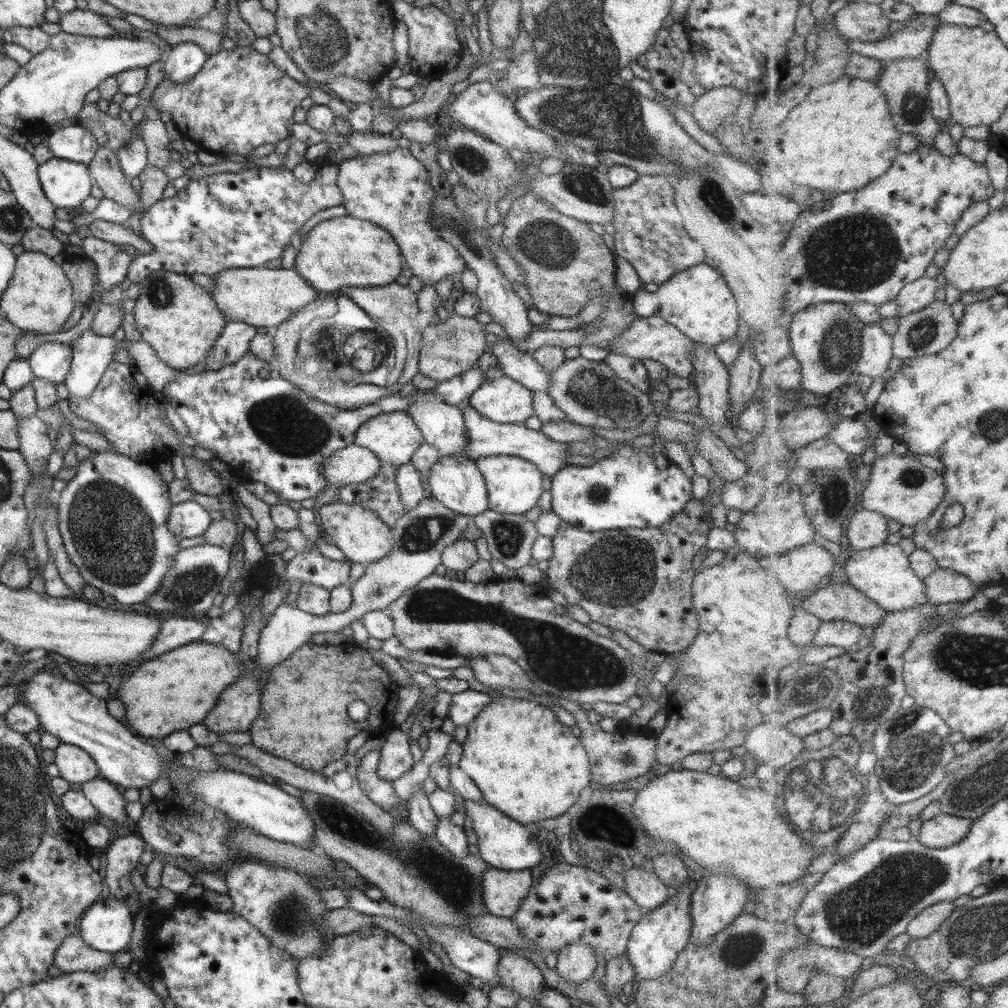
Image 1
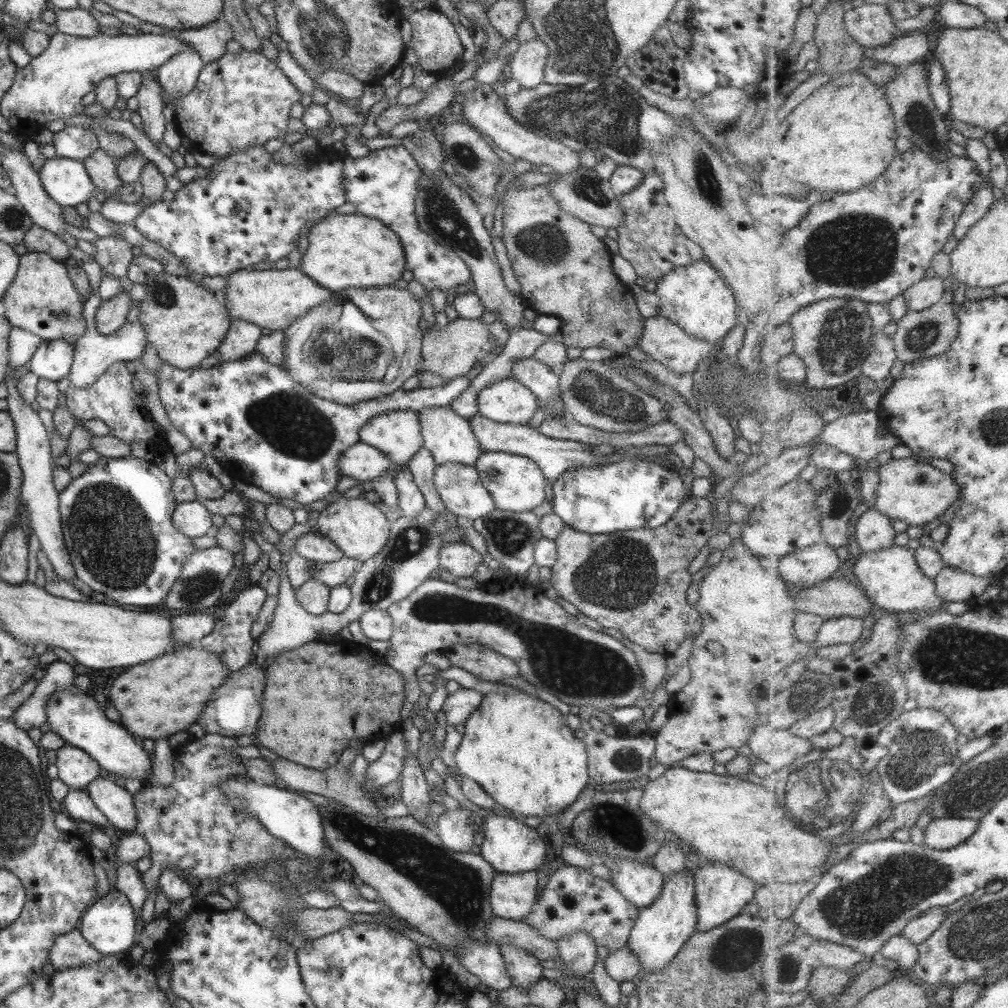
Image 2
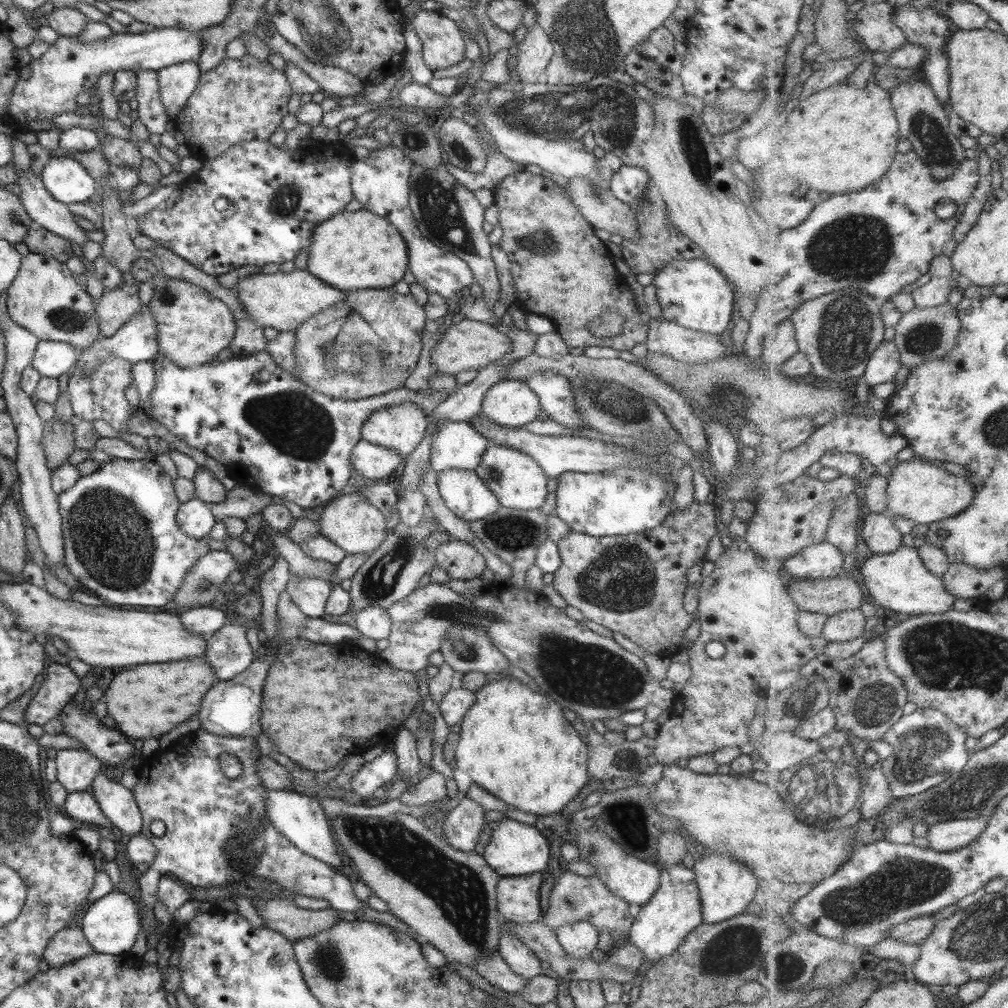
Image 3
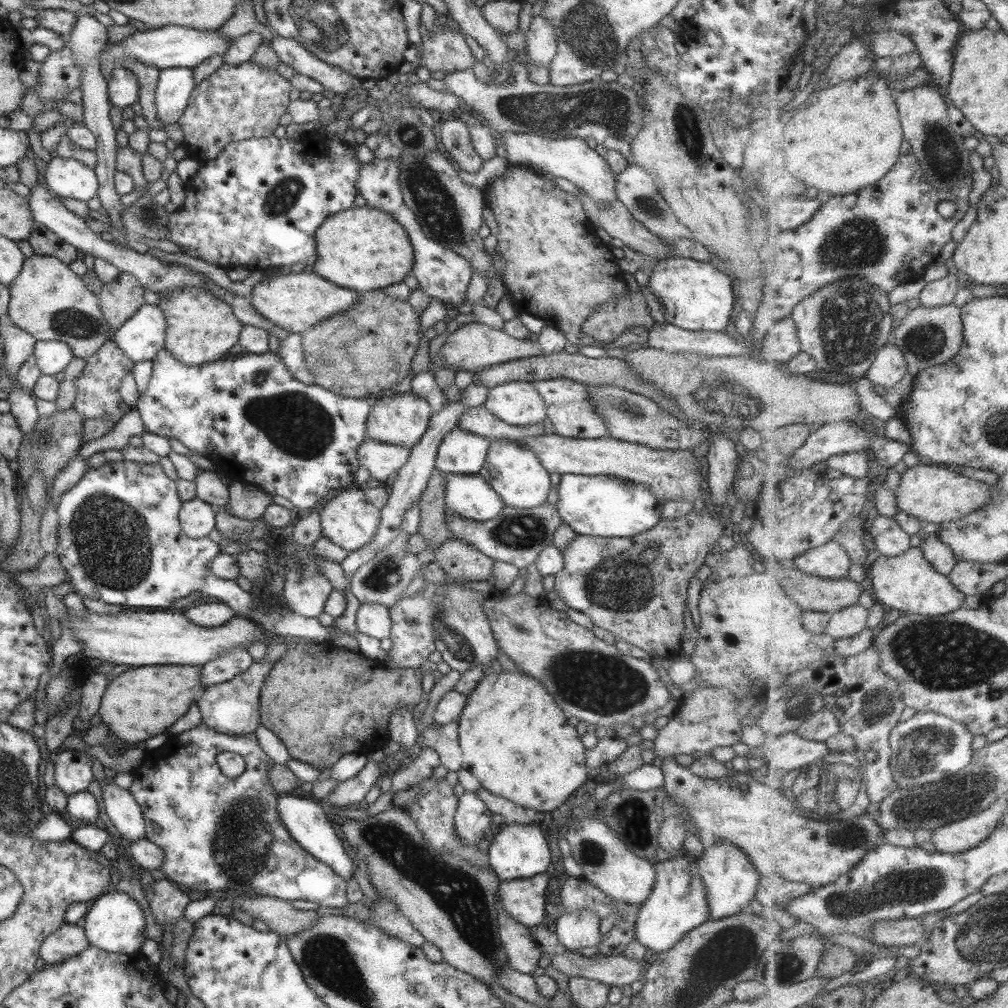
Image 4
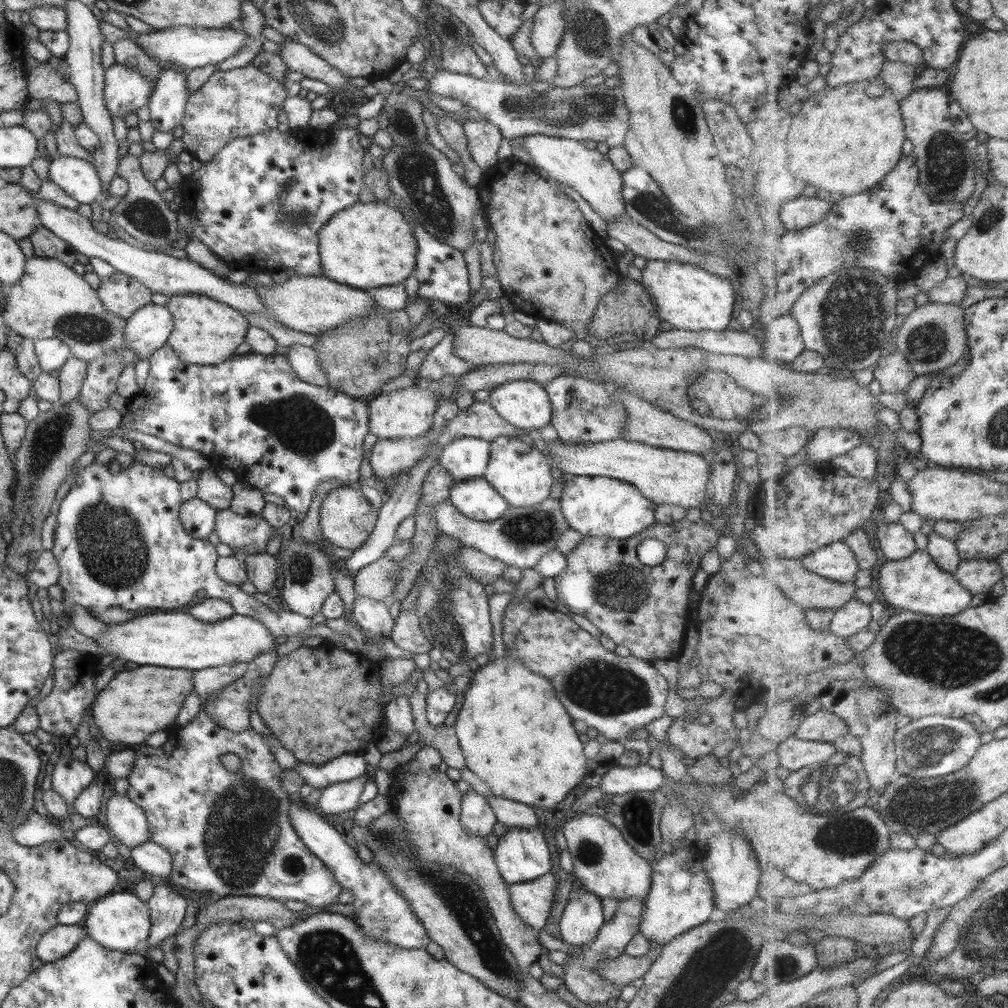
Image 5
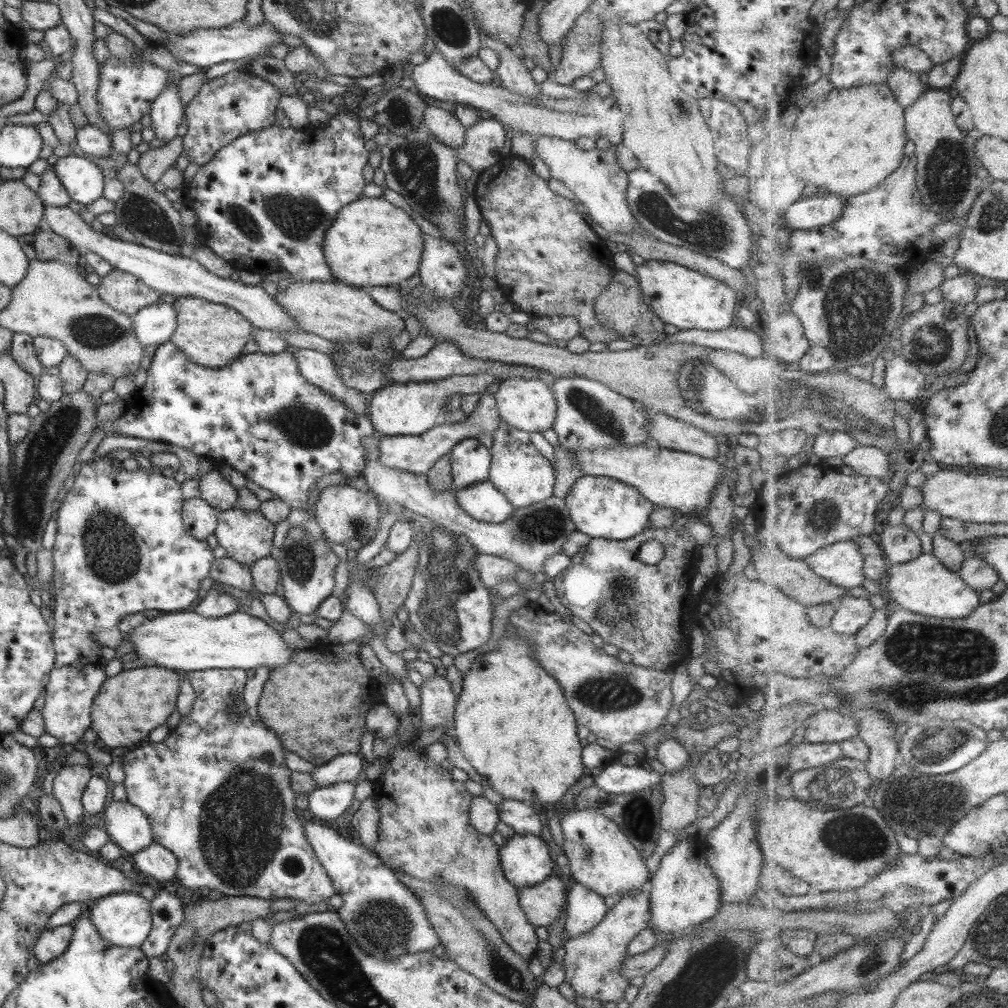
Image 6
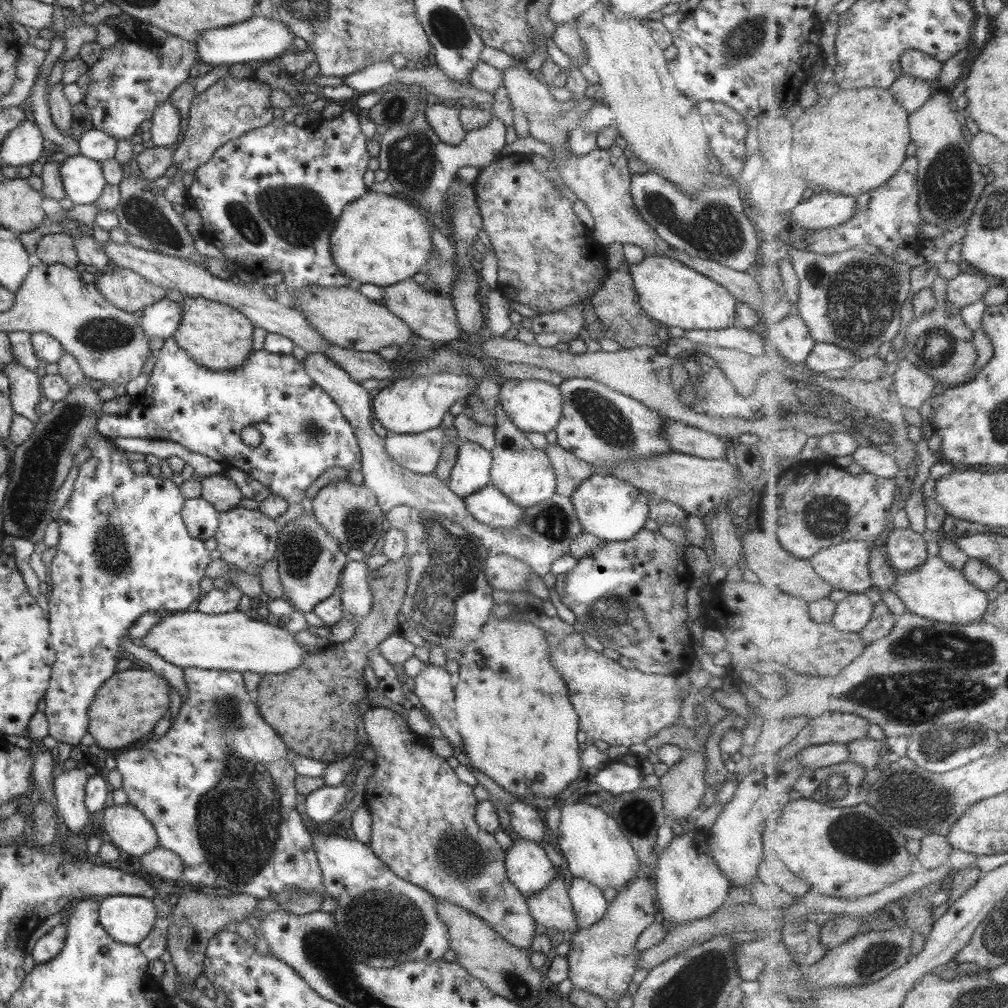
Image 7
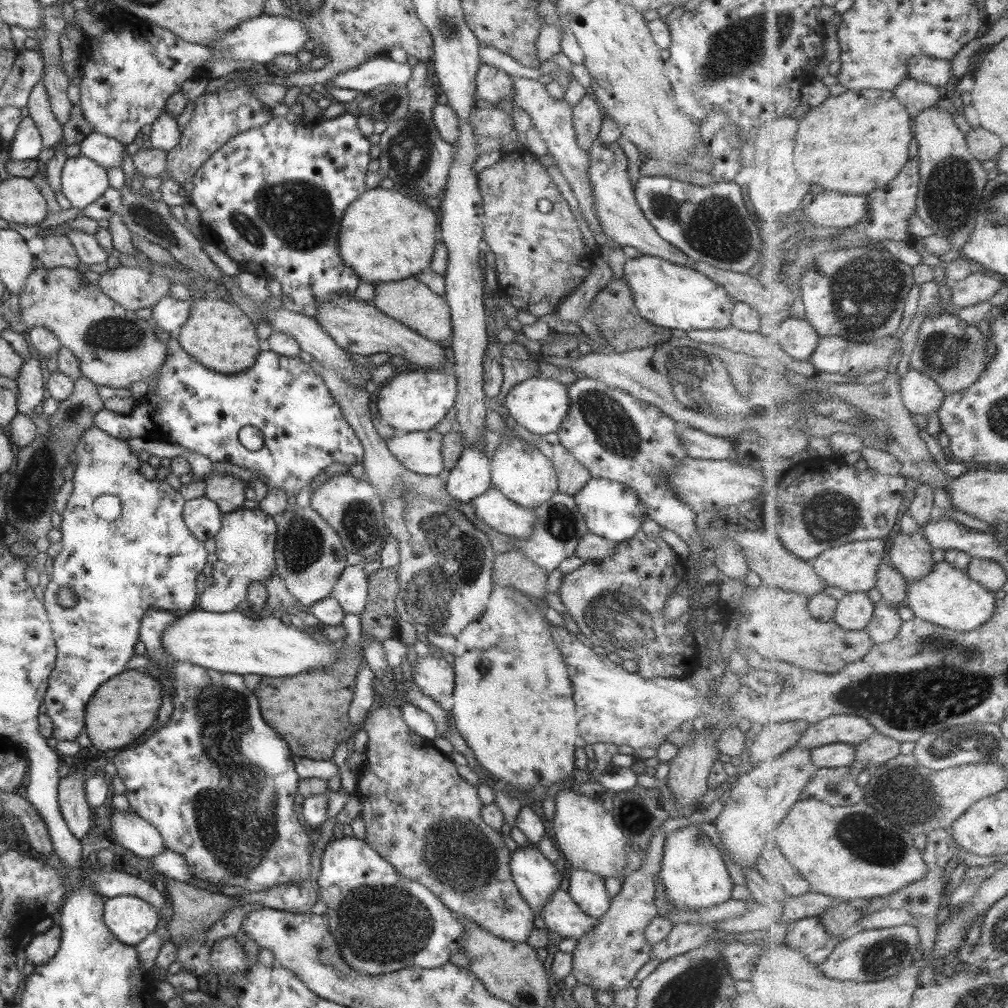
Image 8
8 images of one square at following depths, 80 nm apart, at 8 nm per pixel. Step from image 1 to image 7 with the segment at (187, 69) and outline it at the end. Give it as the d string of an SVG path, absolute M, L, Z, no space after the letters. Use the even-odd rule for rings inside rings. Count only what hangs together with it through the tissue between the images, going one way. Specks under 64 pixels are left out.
M169 99L161 102L155 108L155 112L153 112L150 121L150 141L154 147L167 147L179 142L181 137L179 133L179 114L175 112L175 108L173 108L173 104L171 104Z

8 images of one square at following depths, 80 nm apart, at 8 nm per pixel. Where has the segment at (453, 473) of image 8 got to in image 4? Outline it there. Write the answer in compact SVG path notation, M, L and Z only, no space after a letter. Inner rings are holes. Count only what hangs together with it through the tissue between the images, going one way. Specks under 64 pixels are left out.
M453 427L441 437L434 470L443 473L477 474L483 466L491 440L486 436Z

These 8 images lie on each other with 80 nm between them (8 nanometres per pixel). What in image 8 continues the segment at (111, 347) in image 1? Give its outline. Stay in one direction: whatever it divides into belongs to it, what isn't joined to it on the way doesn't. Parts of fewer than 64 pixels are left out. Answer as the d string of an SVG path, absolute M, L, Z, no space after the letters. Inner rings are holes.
M167 294L151 307L151 316L148 322L153 328L161 328L163 332L169 334L180 328L187 320L189 303L189 300L176 300Z

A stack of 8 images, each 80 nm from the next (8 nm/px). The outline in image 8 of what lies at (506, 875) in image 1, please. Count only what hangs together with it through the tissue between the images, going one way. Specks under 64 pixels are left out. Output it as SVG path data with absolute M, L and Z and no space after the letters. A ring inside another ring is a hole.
M560 884L553 889L548 901L538 910L538 915L548 930L555 931L562 938L571 936L577 940L595 924L595 920L581 912L565 887Z

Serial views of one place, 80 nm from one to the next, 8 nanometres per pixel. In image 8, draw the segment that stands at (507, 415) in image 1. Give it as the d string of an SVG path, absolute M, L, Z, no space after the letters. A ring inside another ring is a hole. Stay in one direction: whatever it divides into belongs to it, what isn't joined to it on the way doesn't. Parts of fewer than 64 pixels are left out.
M533 376L509 388L505 393L503 405L518 426L541 436L549 434L549 432L556 432L567 412L569 401L567 400L566 386L563 383Z

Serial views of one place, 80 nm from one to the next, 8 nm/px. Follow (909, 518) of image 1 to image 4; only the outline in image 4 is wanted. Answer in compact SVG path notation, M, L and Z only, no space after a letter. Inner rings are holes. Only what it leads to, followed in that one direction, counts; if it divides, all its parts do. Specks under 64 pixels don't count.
M917 463L907 467L900 475L900 483L894 490L898 508L916 516L923 523L934 522L935 524L957 520L980 511L992 503L992 492L994 486L987 482L974 480L961 475L954 470L947 470L936 465Z

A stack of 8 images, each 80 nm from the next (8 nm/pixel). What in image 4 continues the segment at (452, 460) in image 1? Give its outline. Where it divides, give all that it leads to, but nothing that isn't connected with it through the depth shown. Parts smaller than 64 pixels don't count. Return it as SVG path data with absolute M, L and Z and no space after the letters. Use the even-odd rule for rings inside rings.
M444 473L444 506L457 516L482 521L505 507L478 474Z

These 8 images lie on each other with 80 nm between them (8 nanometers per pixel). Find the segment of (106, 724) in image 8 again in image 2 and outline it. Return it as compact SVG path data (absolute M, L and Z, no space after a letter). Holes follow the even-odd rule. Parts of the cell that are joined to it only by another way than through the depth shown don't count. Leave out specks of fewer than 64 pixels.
M197 645L181 647L171 654L156 656L134 664L114 676L109 691L110 704L121 716L121 724L138 741L144 738L166 738L176 732L186 731L206 707L209 695L221 686L230 672L222 660Z

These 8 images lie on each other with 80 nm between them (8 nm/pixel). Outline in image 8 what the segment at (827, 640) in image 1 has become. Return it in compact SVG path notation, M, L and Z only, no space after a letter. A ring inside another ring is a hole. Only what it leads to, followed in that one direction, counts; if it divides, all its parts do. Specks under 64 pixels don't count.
M867 592L847 593L838 602L834 622L848 630L866 630L876 614L876 604Z

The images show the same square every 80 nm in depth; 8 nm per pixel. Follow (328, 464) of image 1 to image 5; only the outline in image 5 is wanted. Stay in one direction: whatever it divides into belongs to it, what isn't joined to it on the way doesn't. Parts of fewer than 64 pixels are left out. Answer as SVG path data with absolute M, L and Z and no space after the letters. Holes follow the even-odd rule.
M426 434L419 438L377 439L368 456L373 477L388 478L398 474L426 455Z

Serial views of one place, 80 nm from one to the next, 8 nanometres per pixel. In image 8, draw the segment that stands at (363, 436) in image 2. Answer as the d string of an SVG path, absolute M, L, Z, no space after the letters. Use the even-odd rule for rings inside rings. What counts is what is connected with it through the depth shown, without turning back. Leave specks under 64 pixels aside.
M411 369L410 372L395 375L389 383L381 387L373 397L372 410L396 432L425 432L433 429L447 414L447 410L454 405L456 394L457 379L453 375Z

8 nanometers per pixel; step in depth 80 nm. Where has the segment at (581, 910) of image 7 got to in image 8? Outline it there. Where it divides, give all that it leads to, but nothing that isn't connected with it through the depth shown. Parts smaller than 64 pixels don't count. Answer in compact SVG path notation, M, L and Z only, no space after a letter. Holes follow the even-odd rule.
M573 868L567 882L565 889L571 900L589 918L596 921L608 909L610 898L605 893L600 876Z

